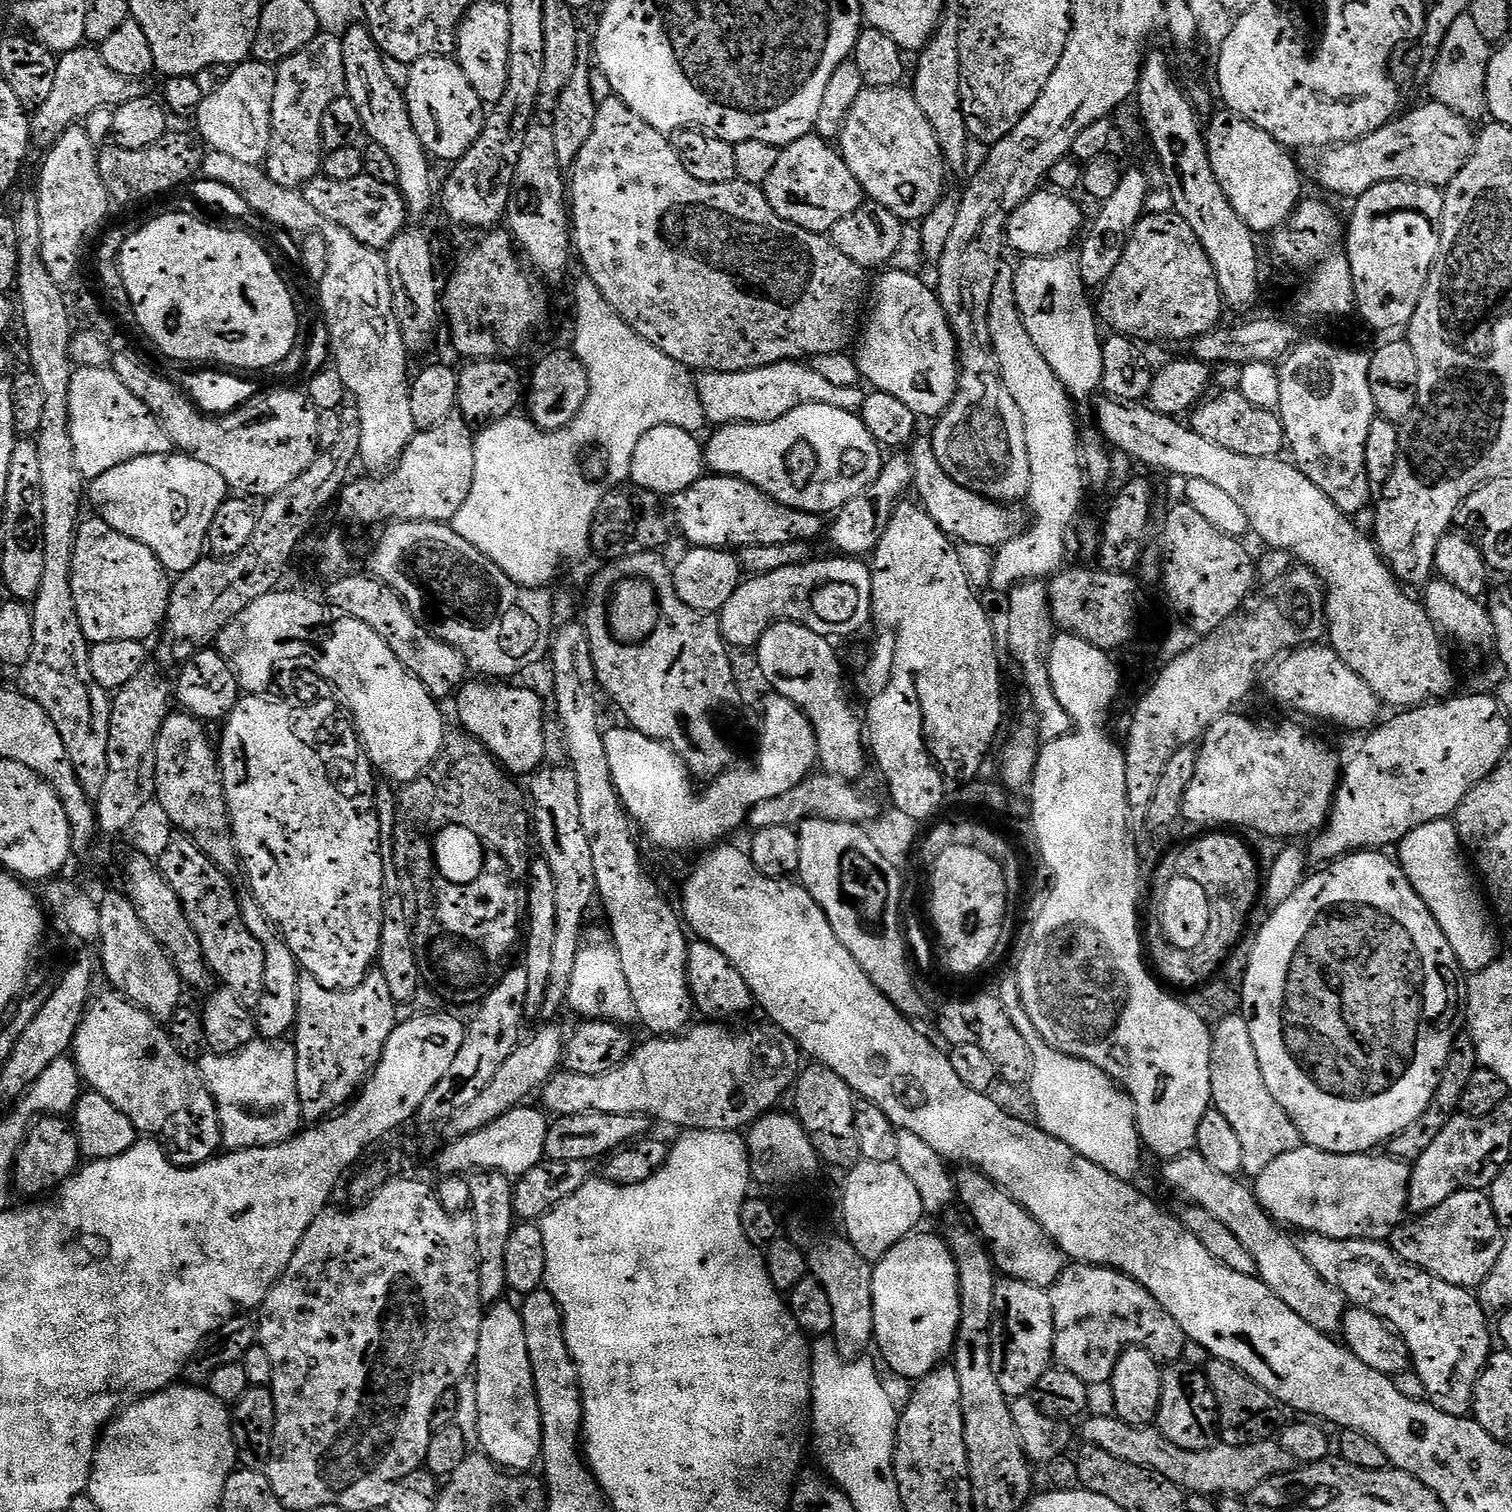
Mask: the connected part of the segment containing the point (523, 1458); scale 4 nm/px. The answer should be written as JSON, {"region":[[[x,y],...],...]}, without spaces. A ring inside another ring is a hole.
{"region":[[[499,1302],[491,1305],[483,1313],[480,1322],[480,1333],[478,1334],[478,1350],[476,1351],[476,1363],[474,1365],[474,1376],[476,1372],[476,1436],[480,1439],[479,1451],[487,1456],[491,1463],[495,1464],[497,1469],[503,1470],[508,1474],[520,1474],[516,1472],[528,1472],[532,1467],[537,1467],[544,1451],[544,1431],[542,1430],[542,1420],[540,1418],[540,1407],[536,1397],[536,1383],[532,1377],[532,1354],[526,1346],[526,1334],[524,1333],[524,1323],[520,1317],[519,1311],[511,1308],[507,1302]]]}

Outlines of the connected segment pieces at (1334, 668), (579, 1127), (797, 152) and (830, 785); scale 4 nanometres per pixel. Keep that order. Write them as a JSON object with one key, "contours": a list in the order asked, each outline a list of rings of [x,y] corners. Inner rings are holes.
{"contours":[[[[1293,647],[1285,651],[1278,662],[1263,673],[1263,678],[1265,698],[1270,703],[1277,704],[1284,712],[1293,712],[1294,715],[1305,716],[1308,720],[1321,720],[1324,724],[1333,724],[1334,727],[1345,728],[1348,732],[1361,731],[1360,733],[1371,729],[1381,719],[1381,701],[1331,647]]],[[[574,1114],[553,1119],[548,1125],[548,1133],[544,1139],[544,1156],[549,1161],[569,1164],[587,1160],[595,1162],[599,1156],[609,1154],[639,1141],[650,1125],[649,1117],[634,1114]]],[[[809,134],[798,138],[798,142],[779,149],[778,162],[774,162],[774,170],[770,170],[770,174],[765,178],[762,191],[764,191],[764,200],[768,203],[767,211],[769,213],[772,211],[778,219],[785,220],[786,223],[793,224],[804,232],[828,234],[836,223],[842,222],[848,215],[861,209],[862,193],[843,160],[823,143],[827,144],[819,135]]],[[[823,770],[809,774],[790,790],[786,790],[786,794],[778,794],[778,798],[770,798],[766,802],[758,802],[758,806],[747,813],[747,823],[750,822],[749,825],[752,828],[782,826],[783,824],[796,826],[802,820],[817,818],[833,820],[836,824],[856,826],[859,820],[864,820],[871,814],[872,804],[866,797],[860,797],[859,792],[851,788],[847,782],[849,783],[847,779]]]]}

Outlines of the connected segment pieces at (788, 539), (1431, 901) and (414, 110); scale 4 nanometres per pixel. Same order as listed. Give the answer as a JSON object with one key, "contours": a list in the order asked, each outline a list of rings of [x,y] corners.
{"contours":[[[[701,475],[688,488],[670,498],[672,516],[693,548],[779,548],[809,542],[820,531],[820,535],[825,531],[825,521],[815,512],[799,512],[775,504],[764,492],[759,492],[745,480],[737,480],[735,476],[707,475]]],[[[1439,823],[1418,826],[1398,841],[1400,872],[1408,879],[1409,886],[1416,891],[1417,898],[1424,903],[1425,910],[1432,915],[1433,922],[1440,927],[1457,966],[1464,974],[1481,972],[1490,962],[1484,920],[1476,913],[1471,898],[1464,893],[1464,880],[1452,865],[1452,856],[1444,845],[1440,827]]],[[[433,54],[424,56],[418,62],[407,65],[408,81],[404,84],[402,107],[408,113],[410,126],[418,138],[418,142],[423,146],[425,153],[433,161],[448,160],[447,162],[455,162],[462,158],[462,154],[466,154],[466,150],[470,150],[470,146],[476,140],[476,135],[480,133],[481,121],[478,116],[476,120],[475,106],[477,107],[477,105],[470,99],[470,89],[464,82],[464,76],[460,73],[459,65],[451,59],[448,60],[443,60],[440,54]]]]}

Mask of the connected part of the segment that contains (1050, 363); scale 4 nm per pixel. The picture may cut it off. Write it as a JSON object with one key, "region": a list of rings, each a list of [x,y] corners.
{"region":[[[1061,254],[1059,256],[1029,256],[1019,261],[1021,264],[1017,266],[1016,273],[1012,276],[1012,300],[1016,303],[1016,312],[1020,315],[1020,324],[1024,327],[1024,332],[1028,335],[1026,337],[1027,343],[1032,343],[1031,350],[1037,357],[1044,361],[1045,368],[1049,373],[1057,380],[1061,388],[1068,393],[1069,397],[1076,398],[1076,396],[1082,396],[1100,388],[1100,376],[1102,372],[1103,355],[1100,352],[1100,340],[1091,332],[1090,329],[1084,325],[1084,316],[1080,313],[1080,304],[1076,301],[1076,284],[1078,285],[1077,277],[1074,273],[1078,268],[1078,260],[1075,255]]]}

